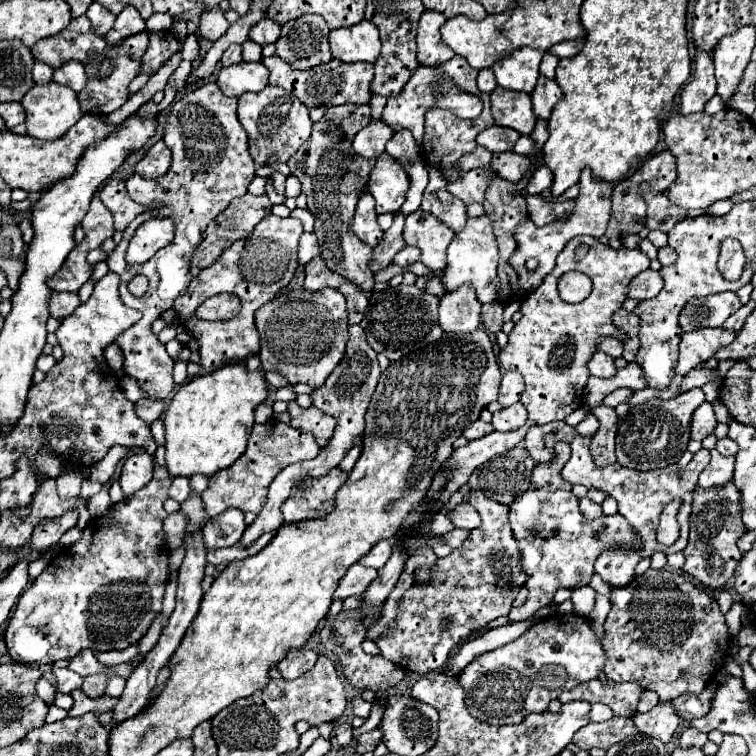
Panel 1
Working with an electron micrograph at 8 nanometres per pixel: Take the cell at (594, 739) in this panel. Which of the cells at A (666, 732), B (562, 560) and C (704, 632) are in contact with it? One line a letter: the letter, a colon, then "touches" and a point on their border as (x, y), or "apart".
A: touches (635, 724)
B: apart
C: apart

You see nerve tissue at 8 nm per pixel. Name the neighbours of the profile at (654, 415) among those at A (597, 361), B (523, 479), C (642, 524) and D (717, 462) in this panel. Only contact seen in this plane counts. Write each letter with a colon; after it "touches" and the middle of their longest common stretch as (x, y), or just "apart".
A: apart
B: apart
C: touches (644, 470)
D: apart

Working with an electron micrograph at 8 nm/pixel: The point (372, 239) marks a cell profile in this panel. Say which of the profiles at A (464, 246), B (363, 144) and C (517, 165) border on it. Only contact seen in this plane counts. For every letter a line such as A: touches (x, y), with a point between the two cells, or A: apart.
A: apart
B: apart
C: apart

